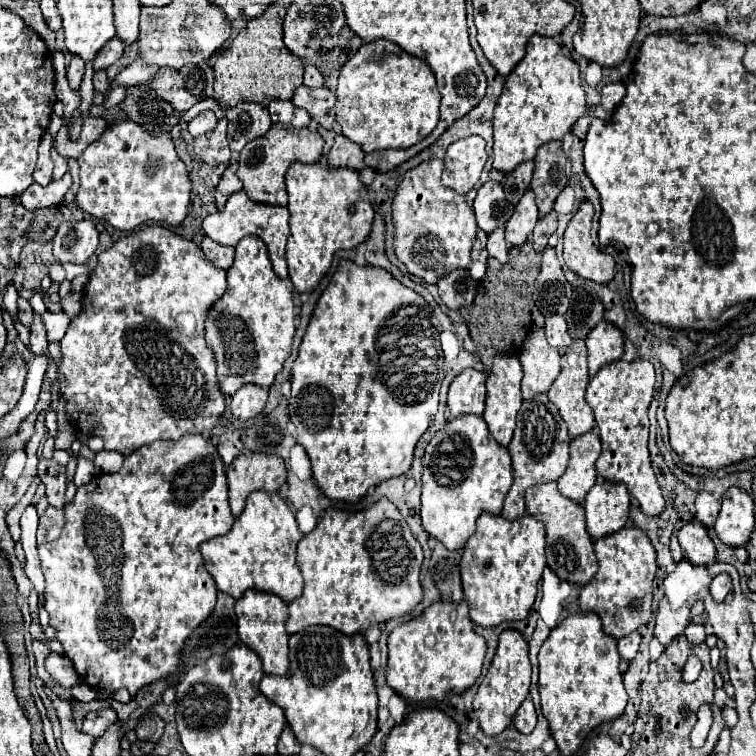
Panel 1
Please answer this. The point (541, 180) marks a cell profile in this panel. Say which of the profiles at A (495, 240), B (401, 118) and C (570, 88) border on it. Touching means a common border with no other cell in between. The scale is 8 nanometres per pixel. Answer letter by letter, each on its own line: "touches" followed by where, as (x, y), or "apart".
A: apart
B: apart
C: touches (543, 144)

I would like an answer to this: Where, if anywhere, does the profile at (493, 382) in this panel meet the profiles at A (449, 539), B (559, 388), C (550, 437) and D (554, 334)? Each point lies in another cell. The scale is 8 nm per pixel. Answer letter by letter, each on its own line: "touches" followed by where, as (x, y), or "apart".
A: touches (491, 434)
B: apart
C: touches (515, 423)
D: apart

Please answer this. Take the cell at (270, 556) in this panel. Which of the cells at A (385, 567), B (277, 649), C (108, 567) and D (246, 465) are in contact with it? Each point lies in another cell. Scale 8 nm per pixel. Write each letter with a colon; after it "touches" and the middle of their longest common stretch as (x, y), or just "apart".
A: touches (299, 569)
B: touches (264, 592)
C: touches (202, 555)
D: touches (253, 492)

